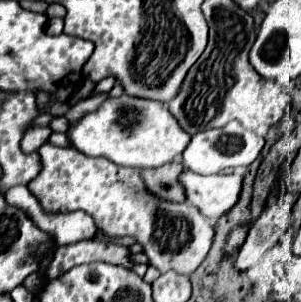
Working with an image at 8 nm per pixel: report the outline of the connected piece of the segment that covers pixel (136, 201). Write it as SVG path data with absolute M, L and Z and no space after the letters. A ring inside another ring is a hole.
M49 141L37 149L41 157L41 173L27 183L29 191L39 199L45 213L85 211L93 217L95 227L107 235L129 235L143 247L149 263L161 273L193 273L207 257L213 243L213 225L189 205L157 199L145 187L141 169L119 167L107 157L87 157L73 147L57 147Z

